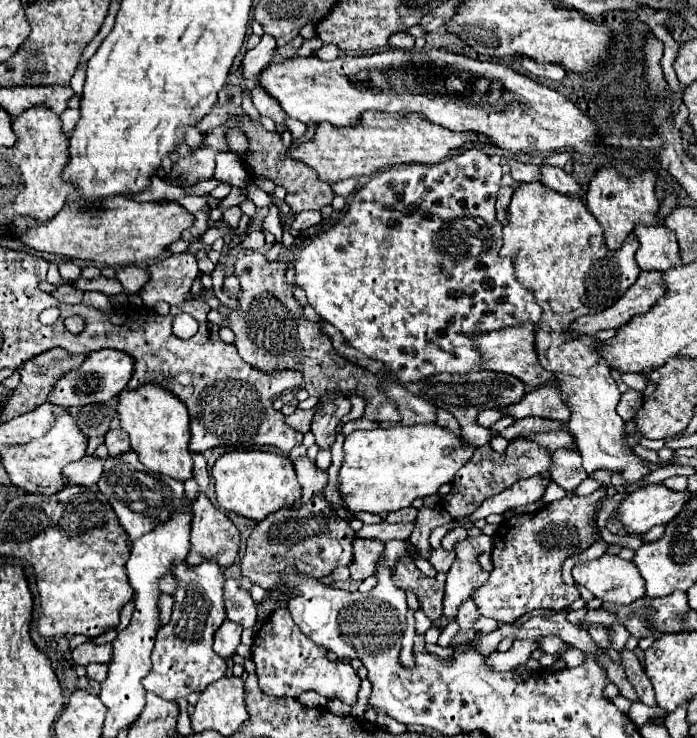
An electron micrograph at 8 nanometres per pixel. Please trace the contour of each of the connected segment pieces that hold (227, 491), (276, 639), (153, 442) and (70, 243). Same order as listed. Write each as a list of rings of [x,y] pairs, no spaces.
[[[228,452],[222,454],[214,468],[212,476],[216,480],[216,500],[218,504],[238,516],[250,520],[264,520],[268,514],[278,512],[280,508],[290,508],[302,498],[302,486],[296,480],[294,464],[288,456],[272,452]]]
[[[284,608],[274,610],[274,614],[258,630],[252,646],[252,660],[256,664],[256,674],[264,694],[298,698],[306,690],[316,690],[328,700],[338,698],[348,706],[358,702],[360,676],[352,664],[330,662],[326,658],[326,650],[308,640],[306,634],[300,634],[300,628],[292,622],[292,616]]]
[[[140,386],[140,390],[122,390],[118,396],[118,414],[122,430],[128,432],[132,450],[138,454],[140,462],[158,474],[166,474],[174,480],[186,482],[192,478],[194,464],[188,450],[190,426],[186,406],[162,386]]]
[[[112,196],[102,200],[102,214],[88,216],[82,214],[78,208],[84,202],[80,198],[66,200],[64,208],[52,222],[36,226],[36,222],[28,222],[26,218],[16,218],[16,234],[14,238],[20,238],[26,246],[50,252],[66,258],[78,258],[78,260],[90,260],[100,266],[128,266],[134,262],[148,262],[160,258],[166,248],[180,240],[182,232],[188,230],[194,224],[194,214],[188,212],[178,202],[136,202],[126,196]]]

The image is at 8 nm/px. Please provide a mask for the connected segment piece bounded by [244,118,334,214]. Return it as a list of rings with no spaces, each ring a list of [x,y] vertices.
[[[246,118],[244,120],[244,134],[248,134],[248,142],[250,142],[250,150],[244,156],[246,168],[254,176],[266,176],[266,178],[274,180],[278,186],[284,186],[288,190],[286,204],[290,206],[290,210],[294,214],[298,214],[302,210],[320,210],[322,206],[332,202],[332,198],[334,198],[332,184],[320,180],[316,170],[312,170],[310,166],[304,166],[304,162],[288,156],[288,148],[284,148],[278,132],[268,132],[264,126],[254,124],[250,118]]]

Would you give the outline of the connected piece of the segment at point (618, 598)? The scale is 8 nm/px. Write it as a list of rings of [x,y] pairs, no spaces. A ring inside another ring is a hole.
[[[604,554],[596,560],[586,560],[580,562],[572,568],[572,578],[578,586],[588,588],[596,598],[602,602],[612,602],[612,604],[632,604],[638,598],[644,596],[644,578],[636,570],[636,564],[630,560],[622,560],[620,556],[610,556]]]

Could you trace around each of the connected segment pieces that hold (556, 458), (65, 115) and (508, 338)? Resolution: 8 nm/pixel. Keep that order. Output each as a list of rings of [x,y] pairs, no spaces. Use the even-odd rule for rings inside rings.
[[[560,448],[552,452],[552,466],[550,466],[552,480],[564,488],[568,494],[572,494],[582,480],[588,478],[586,470],[582,468],[582,458],[578,450]]]
[[[66,108],[62,114],[60,114],[60,120],[62,120],[62,132],[68,136],[70,130],[74,128],[74,124],[78,122],[80,118],[80,110],[72,110],[72,108]]]
[[[524,324],[524,326],[512,326],[512,328],[504,328],[504,330],[496,330],[496,332],[488,332],[488,334],[480,334],[476,338],[476,346],[480,348],[480,352],[490,354],[488,366],[486,370],[494,370],[494,372],[504,372],[504,374],[512,374],[516,378],[520,378],[526,386],[536,388],[548,382],[554,382],[554,374],[544,370],[536,358],[536,346],[534,346],[534,324]]]

